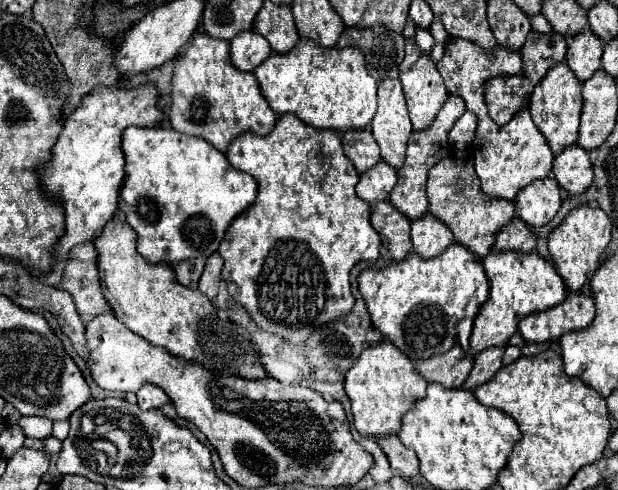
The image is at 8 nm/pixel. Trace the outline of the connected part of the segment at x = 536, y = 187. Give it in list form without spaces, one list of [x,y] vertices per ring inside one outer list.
[[[555,178],[533,180],[527,188],[519,190],[515,198],[517,216],[529,226],[547,224],[561,206],[561,188]]]

